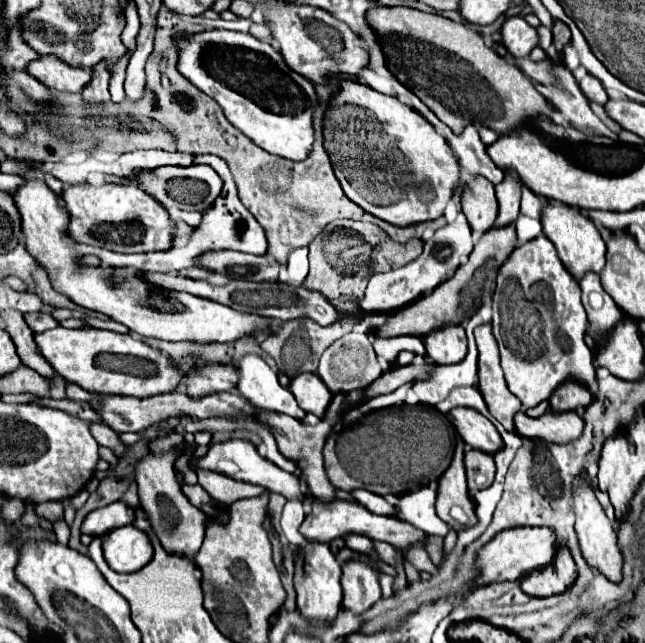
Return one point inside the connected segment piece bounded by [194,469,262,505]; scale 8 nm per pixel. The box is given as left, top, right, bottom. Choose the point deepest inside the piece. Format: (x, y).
(222, 488)

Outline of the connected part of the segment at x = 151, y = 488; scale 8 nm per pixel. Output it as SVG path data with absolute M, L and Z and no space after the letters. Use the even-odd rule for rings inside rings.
M168 451L166 455L148 453L136 467L136 483L142 509L148 513L150 523L162 541L164 549L170 553L180 553L184 557L196 553L202 545L206 531L206 515L196 509L182 493L178 479L174 477L174 461L178 459L176 451Z

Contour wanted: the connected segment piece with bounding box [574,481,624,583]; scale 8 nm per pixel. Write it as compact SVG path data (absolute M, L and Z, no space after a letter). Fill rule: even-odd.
M580 481L576 483L576 489L574 489L574 513L576 513L576 535L578 535L578 541L580 541L580 549L582 549L582 555L586 559L586 563L594 569L598 569L608 581L612 583L620 583L622 581L622 565L624 565L624 557L622 557L622 551L618 547L618 537L616 537L616 531L610 523L610 519L606 517L602 505L598 503L592 487L586 483L586 481Z

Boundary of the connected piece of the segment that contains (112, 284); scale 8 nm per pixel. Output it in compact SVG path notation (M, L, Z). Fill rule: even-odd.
M30 175L26 177L26 183L14 191L14 201L16 207L22 215L22 231L24 231L24 243L28 247L28 253L38 261L38 265L48 273L52 287L66 295L70 301L74 301L76 305L102 313L106 317L110 317L116 323L122 323L124 327L128 327L132 333L144 335L144 337L154 337L154 339L164 339L164 341L192 341L192 343L232 343L238 341L242 337L250 337L250 335L258 335L268 331L270 335L278 333L278 323L274 319L268 317L260 317L260 315L250 315L250 313L240 313L232 307L220 305L216 301L210 299L202 299L184 291L172 291L172 289L162 289L156 287L154 283L146 281L142 277L142 271L134 271L130 267L84 267L80 265L82 255L74 249L76 241L70 241L70 237L66 235L66 225L70 221L70 213L66 213L66 205L64 201L60 201L60 197L38 177Z

